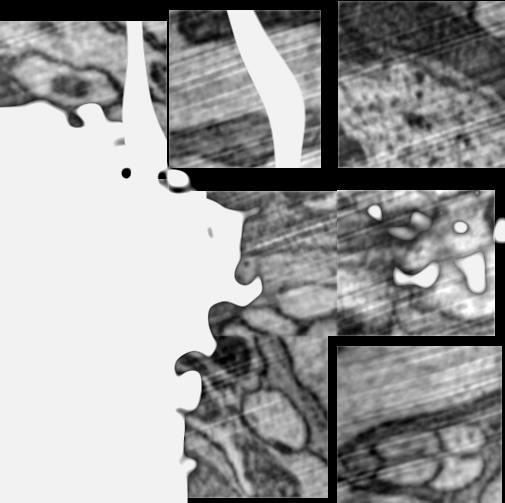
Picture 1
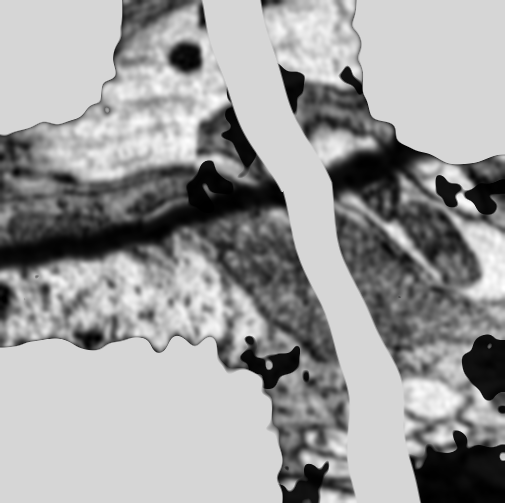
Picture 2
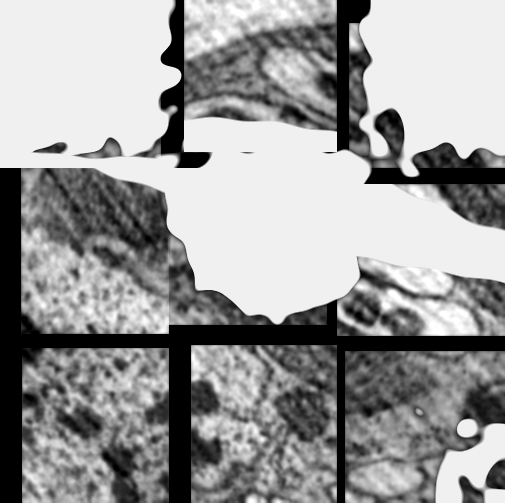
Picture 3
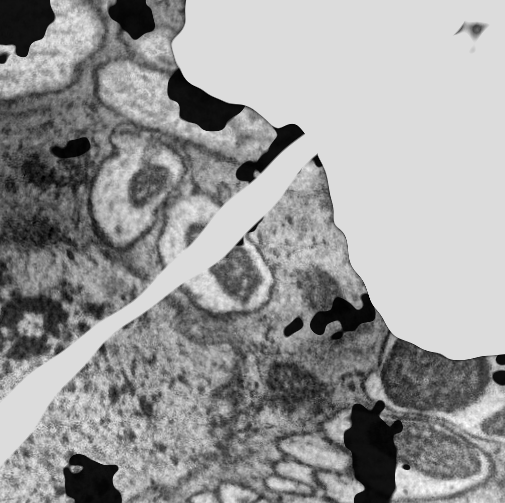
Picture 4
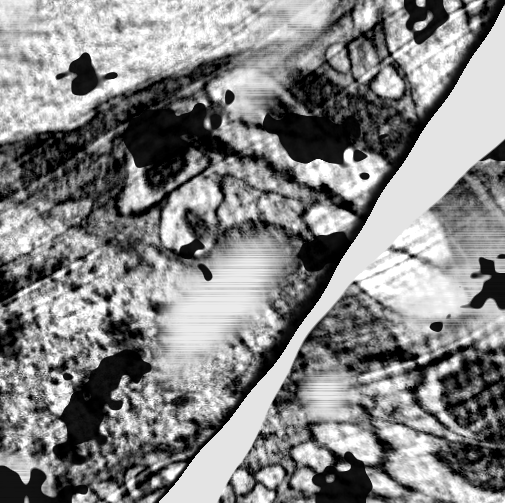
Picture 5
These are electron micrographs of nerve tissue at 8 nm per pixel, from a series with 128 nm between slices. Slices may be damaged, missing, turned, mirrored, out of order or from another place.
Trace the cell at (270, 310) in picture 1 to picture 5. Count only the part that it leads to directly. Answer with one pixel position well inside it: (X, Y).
(311, 455)

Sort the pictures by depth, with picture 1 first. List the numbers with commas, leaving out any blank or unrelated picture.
1, 2, 3, 5, 4

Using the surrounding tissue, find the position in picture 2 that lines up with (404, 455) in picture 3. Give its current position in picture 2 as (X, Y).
(426, 376)

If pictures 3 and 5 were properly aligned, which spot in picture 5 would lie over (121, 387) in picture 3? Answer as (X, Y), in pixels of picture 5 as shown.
(98, 338)

